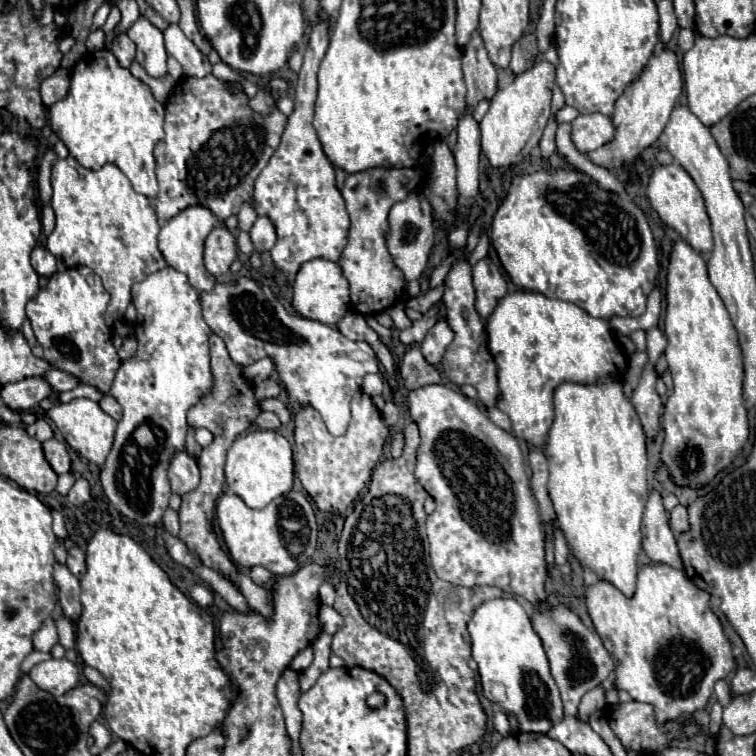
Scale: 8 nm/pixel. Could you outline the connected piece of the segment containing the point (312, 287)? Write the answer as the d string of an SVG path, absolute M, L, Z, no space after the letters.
M313 258L301 266L293 280L293 308L311 320L319 320L323 324L335 326L351 308L349 304L349 282L341 272L339 262L325 260L325 258Z

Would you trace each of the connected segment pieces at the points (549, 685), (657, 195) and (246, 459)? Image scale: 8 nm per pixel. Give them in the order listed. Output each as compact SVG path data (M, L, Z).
M497 598L481 604L469 622L469 634L473 640L473 660L479 666L483 696L489 702L497 704L507 716L513 716L521 732L545 734L553 724L561 722L561 696L549 672L541 638L533 632L529 614L517 600Z
M671 162L667 166L657 166L647 184L647 198L653 210L661 216L661 220L673 230L677 230L681 238L689 242L697 252L709 252L713 248L711 224L709 224L705 204L703 204L703 196L699 188L695 186L693 178L685 172L685 168L681 168L681 164Z
M251 430L239 436L227 450L225 480L249 508L265 508L271 500L285 494L293 486L293 452L291 444L273 430Z

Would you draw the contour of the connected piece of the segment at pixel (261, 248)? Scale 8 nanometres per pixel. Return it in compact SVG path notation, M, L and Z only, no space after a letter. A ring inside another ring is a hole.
M259 216L259 218L255 220L255 224L253 224L253 228L251 228L249 234L251 234L253 246L255 246L255 252L253 252L253 256L251 256L251 266L253 266L255 270L259 270L259 266L261 266L259 254L271 250L271 248L275 246L275 242L277 242L275 226L273 226L273 222L271 222L267 216Z

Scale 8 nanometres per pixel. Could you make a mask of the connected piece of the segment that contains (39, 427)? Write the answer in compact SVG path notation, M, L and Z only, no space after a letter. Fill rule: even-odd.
M37 420L35 424L27 426L27 432L29 432L33 438L37 438L39 442L45 442L45 440L51 440L51 438L53 438L53 430L51 430L51 426L49 426L45 420Z

